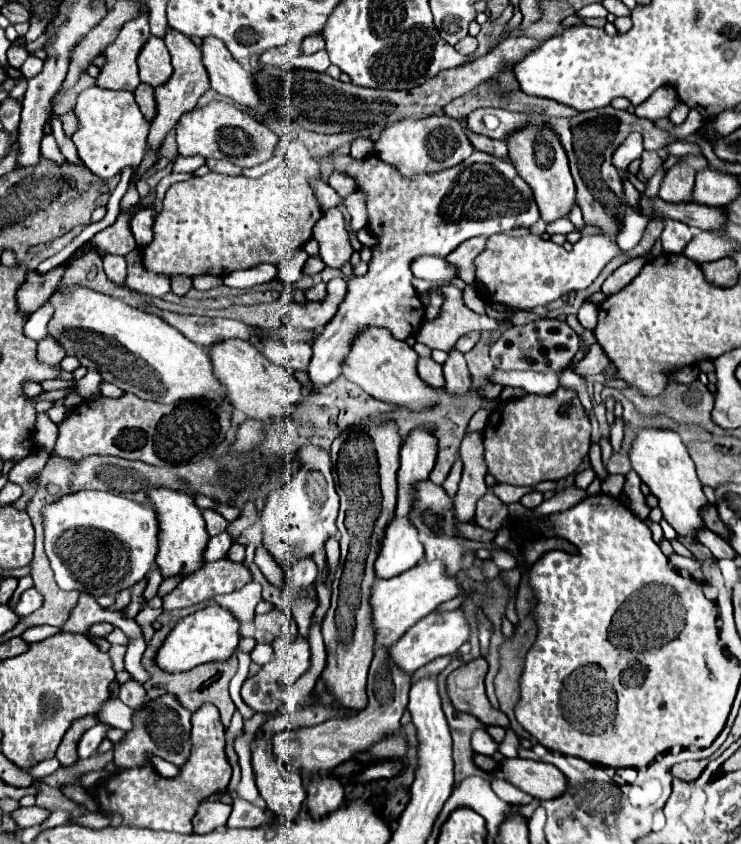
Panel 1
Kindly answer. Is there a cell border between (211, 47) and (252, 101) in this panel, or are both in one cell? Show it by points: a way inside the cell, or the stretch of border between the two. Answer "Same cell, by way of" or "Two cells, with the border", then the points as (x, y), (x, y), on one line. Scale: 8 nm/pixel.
Same cell, by way of (228, 73)

